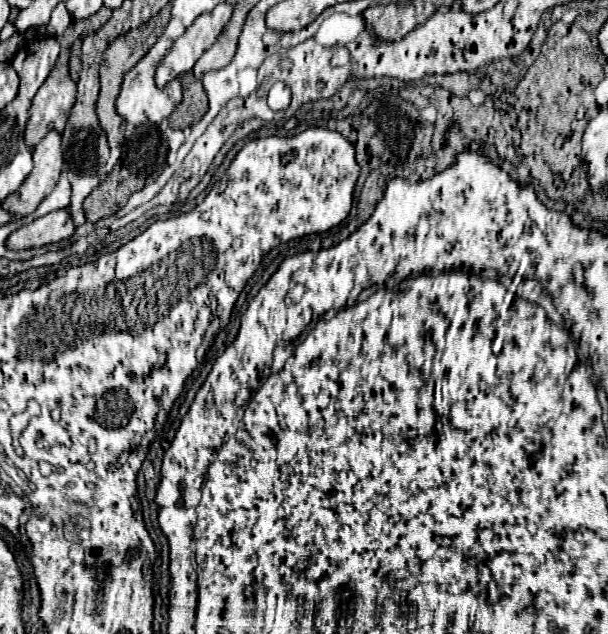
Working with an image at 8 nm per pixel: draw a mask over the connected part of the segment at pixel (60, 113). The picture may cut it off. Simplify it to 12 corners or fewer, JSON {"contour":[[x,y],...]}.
{"contour":[[86,22],[60,38],[54,72],[36,92],[26,124],[34,148],[50,130],[62,132],[76,102],[68,72],[70,48]]}

